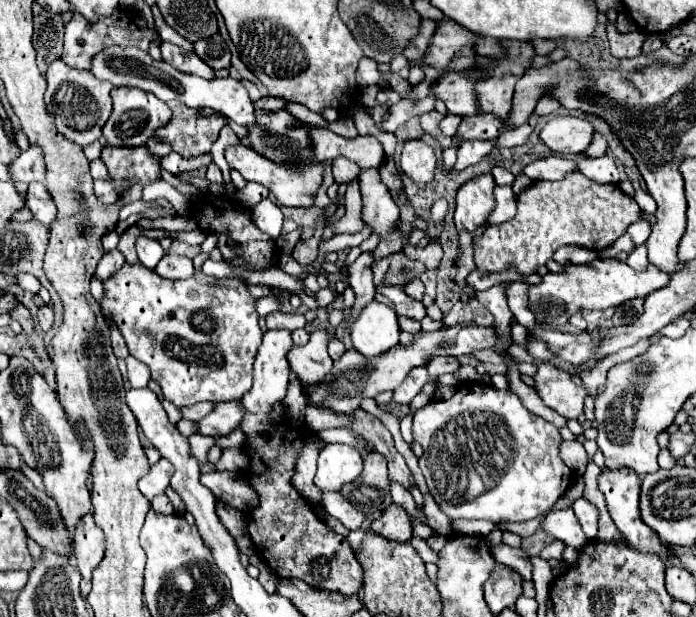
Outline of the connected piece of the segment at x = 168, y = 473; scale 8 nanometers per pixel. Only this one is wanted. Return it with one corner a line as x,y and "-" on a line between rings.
160,458
150,468
150,472
144,478
140,478
138,488
148,500
152,500
154,496
164,494
164,490
170,486
170,478
172,478
172,464
168,460
164,460
164,458

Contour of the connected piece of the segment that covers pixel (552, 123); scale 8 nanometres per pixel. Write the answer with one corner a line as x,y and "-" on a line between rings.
554,116
542,128
540,138
552,152
582,154
588,148
592,134
594,128
588,120
574,116

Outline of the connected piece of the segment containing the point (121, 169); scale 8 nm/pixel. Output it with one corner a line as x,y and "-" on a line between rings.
104,146
100,158
112,176
112,186
116,192
120,192
124,184
148,186
152,182
162,180
160,158
150,154
146,146
138,146
138,148

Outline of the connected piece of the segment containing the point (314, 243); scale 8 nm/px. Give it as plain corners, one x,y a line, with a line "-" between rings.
319,222
315,228
314,236
310,238
310,240
300,240
300,242
294,246
292,256
294,256
294,260
296,260
298,264
306,266
306,264
310,264
310,262
316,258
316,254
318,254
318,242
322,239
324,227
325,225

